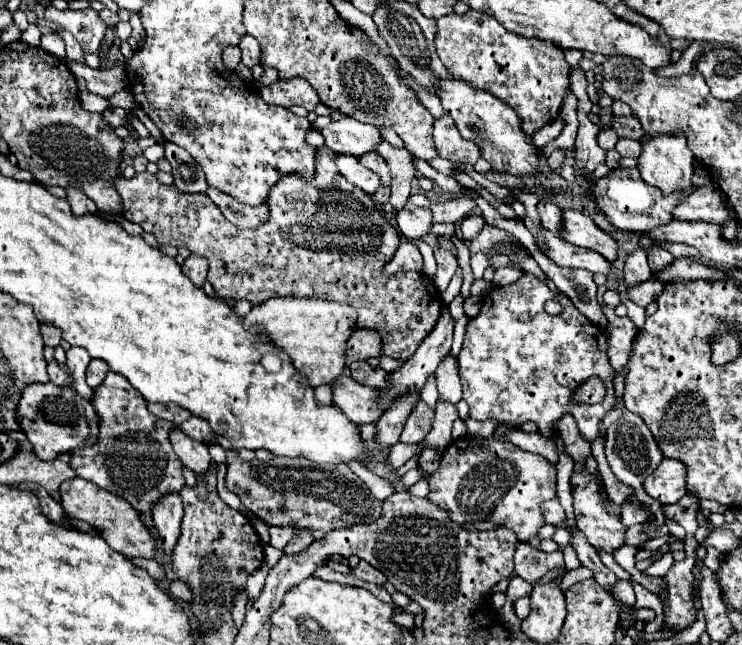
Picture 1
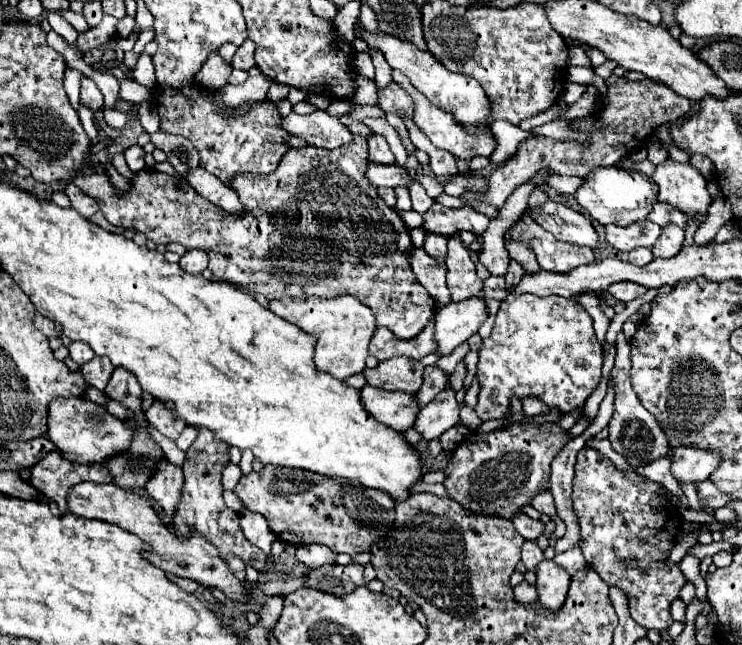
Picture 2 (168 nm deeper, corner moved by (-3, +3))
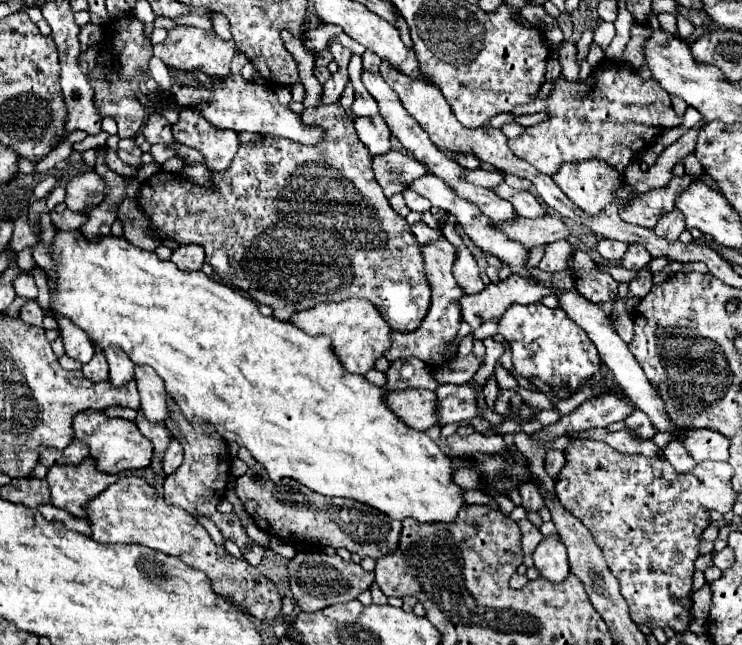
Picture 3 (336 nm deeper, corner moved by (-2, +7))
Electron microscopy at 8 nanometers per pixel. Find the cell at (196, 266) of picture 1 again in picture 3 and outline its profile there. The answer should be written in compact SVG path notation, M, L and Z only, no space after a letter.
M188 244L188 246L180 246L178 250L172 252L170 258L180 270L184 272L194 272L200 270L204 264L204 248L196 246L196 244Z

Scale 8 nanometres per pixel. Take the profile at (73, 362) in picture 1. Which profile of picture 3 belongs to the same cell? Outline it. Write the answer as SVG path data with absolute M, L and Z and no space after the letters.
M54 312L54 316L58 320L58 330L60 330L66 354L70 358L80 360L82 364L86 364L94 354L94 346L88 340L88 334L82 328L78 328L76 324L72 324L66 316L60 316L58 312Z

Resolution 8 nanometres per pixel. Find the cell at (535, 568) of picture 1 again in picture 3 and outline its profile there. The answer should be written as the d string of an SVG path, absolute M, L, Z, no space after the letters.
M520 520L518 526L522 530L522 548L524 548L524 554L532 554L536 550L536 546L540 544L542 534L540 534L540 530L530 520Z

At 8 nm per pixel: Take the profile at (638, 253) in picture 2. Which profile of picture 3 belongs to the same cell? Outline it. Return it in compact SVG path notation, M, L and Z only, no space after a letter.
M630 244L628 246L628 252L624 254L622 258L622 266L628 268L628 270L640 270L644 268L648 262L652 260L652 256L648 254L648 250L640 244Z

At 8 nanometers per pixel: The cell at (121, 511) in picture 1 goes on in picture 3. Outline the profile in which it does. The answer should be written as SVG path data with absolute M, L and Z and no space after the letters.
M126 476L106 488L88 506L88 520L92 526L92 538L102 544L142 544L164 554L172 554L192 568L202 570L214 584L214 590L236 606L242 606L250 616L272 622L280 616L282 596L272 580L260 574L242 558L234 558L224 548L216 546L198 520L182 508L170 506L158 494L158 490L144 478Z

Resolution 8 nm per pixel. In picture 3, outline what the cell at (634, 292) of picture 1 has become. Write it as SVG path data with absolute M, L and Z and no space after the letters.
M574 250L568 260L568 270L576 274L576 290L586 296L594 304L612 302L618 294L618 284L612 276L600 270L592 258L586 256L582 250Z

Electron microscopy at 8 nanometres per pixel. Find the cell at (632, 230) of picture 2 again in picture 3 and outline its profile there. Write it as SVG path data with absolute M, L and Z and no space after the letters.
M600 240L600 242L596 244L598 254L600 254L602 258L606 258L606 260L622 260L626 248L628 248L628 244L616 242L616 240Z

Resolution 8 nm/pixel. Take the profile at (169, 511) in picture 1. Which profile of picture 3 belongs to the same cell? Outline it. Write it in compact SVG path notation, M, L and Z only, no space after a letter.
M138 410L138 416L136 416L134 422L136 422L136 426L140 428L140 432L144 432L144 436L154 444L152 470L154 470L160 478L164 478L164 472L162 472L162 458L164 458L164 452L166 452L168 444L172 442L168 428L166 428L164 424L154 424L154 422L150 422L150 420L144 416L144 412L140 412L140 410Z

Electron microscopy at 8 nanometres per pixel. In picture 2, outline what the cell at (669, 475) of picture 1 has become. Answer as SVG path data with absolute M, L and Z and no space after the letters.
M677 448L671 456L671 474L679 486L697 484L709 478L709 474L719 466L719 456L715 452L705 452L697 448Z

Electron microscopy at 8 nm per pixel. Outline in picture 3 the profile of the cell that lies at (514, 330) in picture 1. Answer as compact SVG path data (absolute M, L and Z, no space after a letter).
M512 304L498 324L498 334L502 334L512 348L514 376L536 376L552 388L568 386L570 392L576 392L582 382L600 370L596 346L560 308L546 308L542 304Z

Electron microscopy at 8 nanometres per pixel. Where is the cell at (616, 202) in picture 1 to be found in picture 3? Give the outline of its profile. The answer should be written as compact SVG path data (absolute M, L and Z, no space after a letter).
M584 160L580 164L562 164L560 172L556 172L556 176L552 176L552 180L574 202L574 206L578 206L580 210L584 210L586 214L598 214L608 204L624 206L626 202L630 202L630 200L618 200L618 198L614 198L614 190L618 190L622 186L622 178L624 176L620 172L616 172L614 168L610 168L602 160Z

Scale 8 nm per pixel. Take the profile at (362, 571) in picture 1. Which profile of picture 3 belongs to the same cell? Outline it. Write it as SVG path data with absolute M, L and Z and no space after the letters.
M298 552L288 562L288 582L292 590L292 598L302 612L316 612L320 608L332 606L336 602L356 600L356 596L368 590L374 582L374 574L368 574L354 564L352 560L342 560L340 556L328 556L322 552Z

